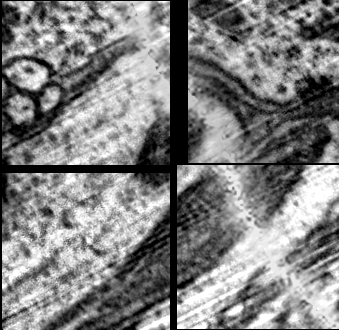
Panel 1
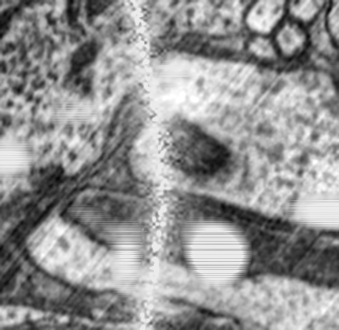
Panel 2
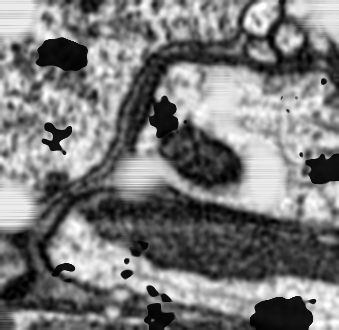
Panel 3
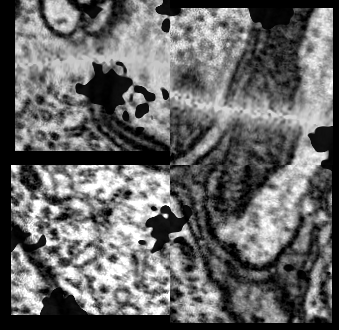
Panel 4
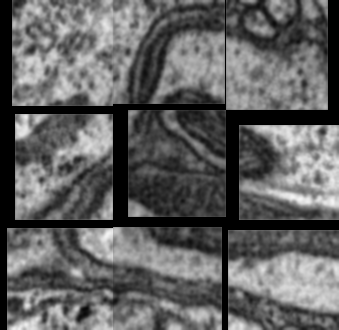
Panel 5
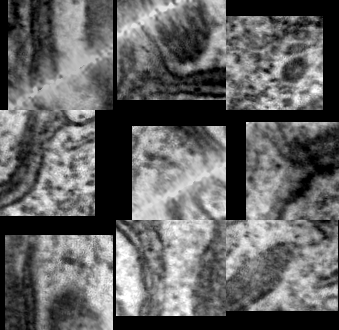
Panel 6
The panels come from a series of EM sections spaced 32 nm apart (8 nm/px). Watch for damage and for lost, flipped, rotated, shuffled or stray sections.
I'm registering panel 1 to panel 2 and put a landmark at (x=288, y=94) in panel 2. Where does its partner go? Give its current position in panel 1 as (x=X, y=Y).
(x=49, y=155)

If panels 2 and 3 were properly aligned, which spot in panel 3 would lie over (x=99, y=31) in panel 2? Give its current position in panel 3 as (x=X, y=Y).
(x=92, y=30)

